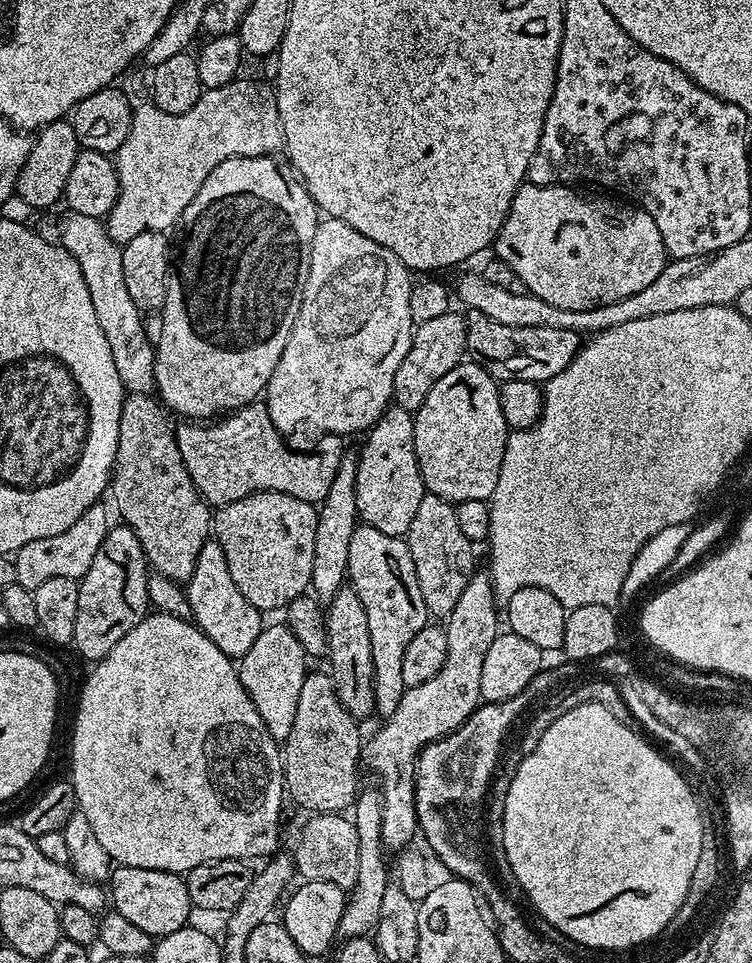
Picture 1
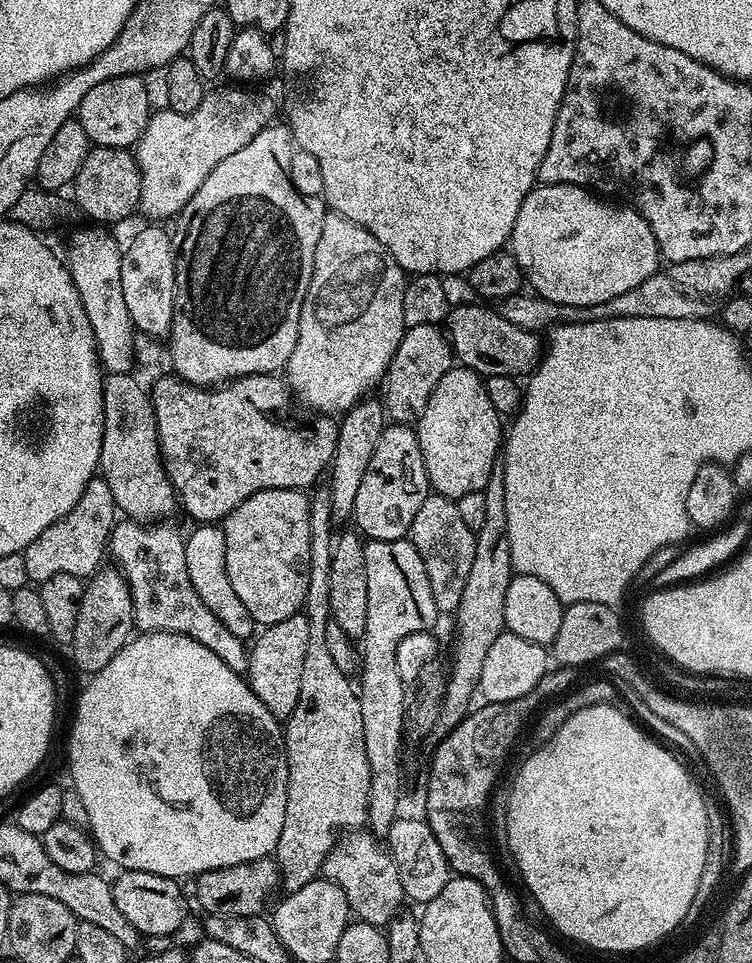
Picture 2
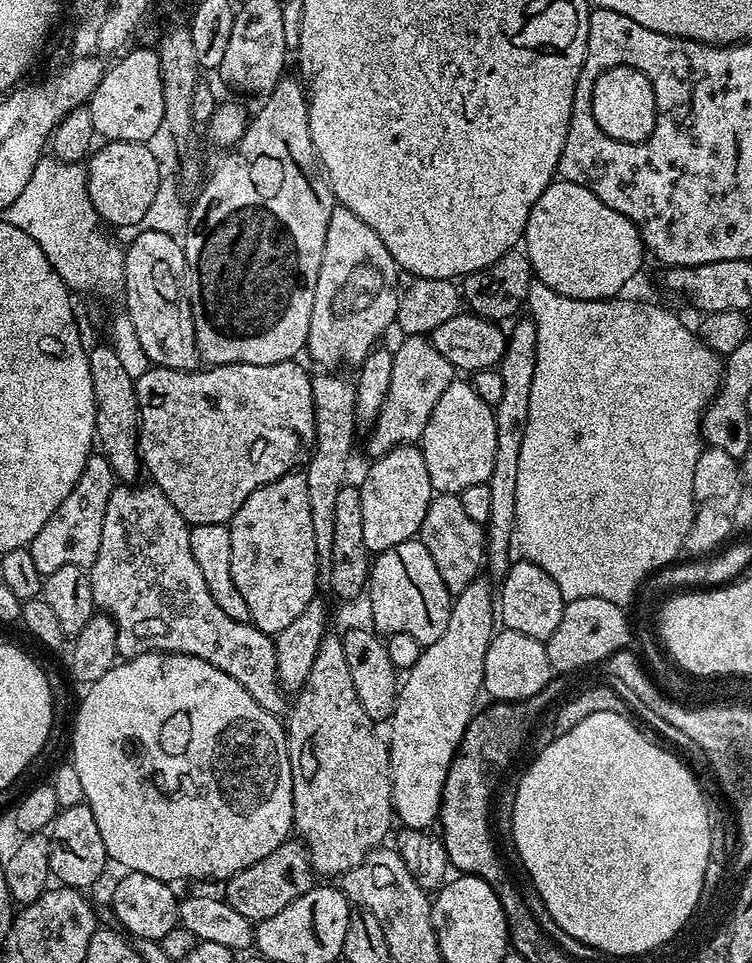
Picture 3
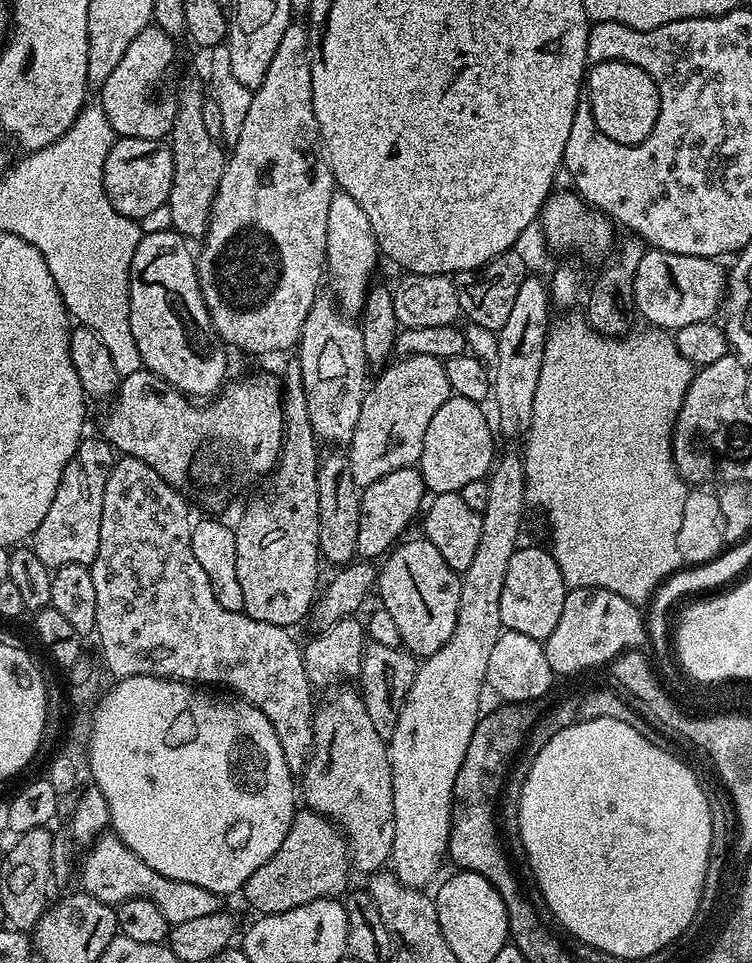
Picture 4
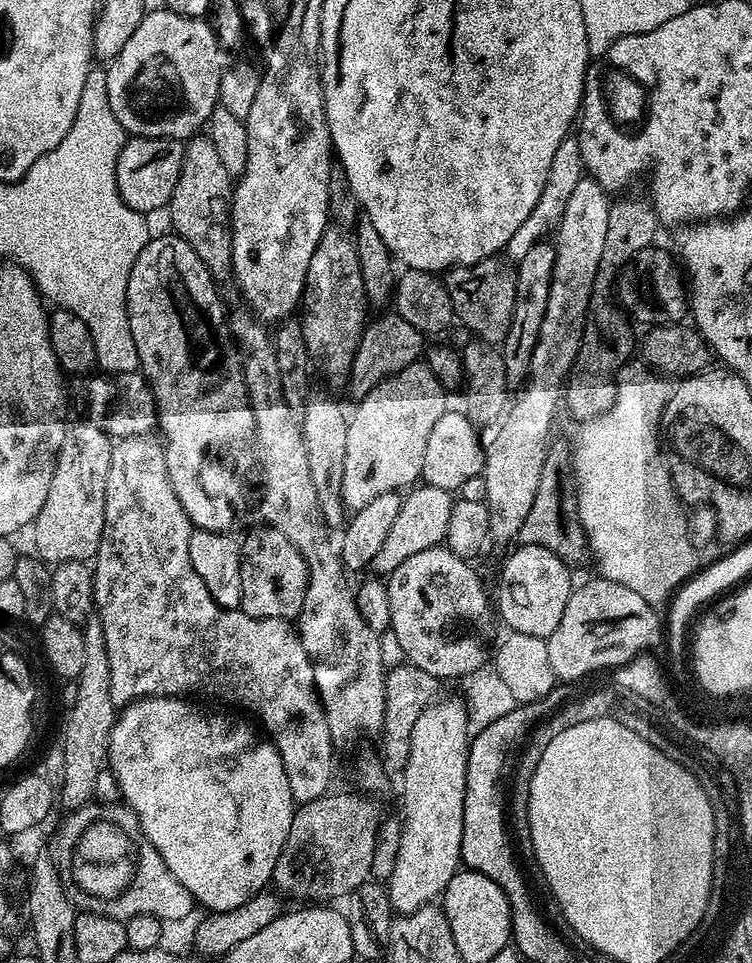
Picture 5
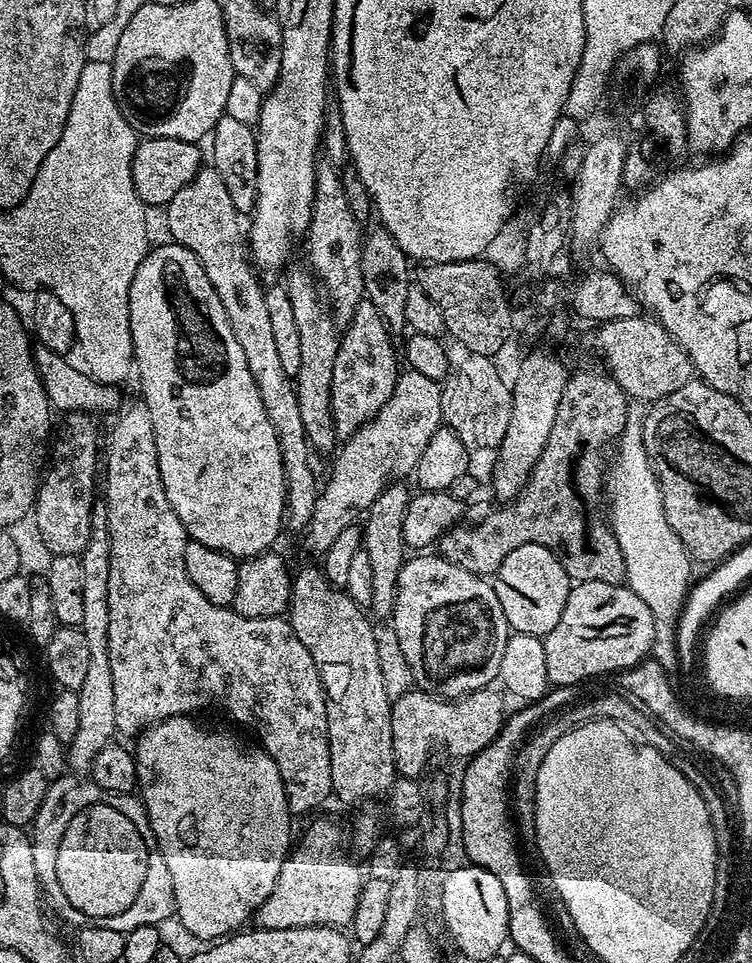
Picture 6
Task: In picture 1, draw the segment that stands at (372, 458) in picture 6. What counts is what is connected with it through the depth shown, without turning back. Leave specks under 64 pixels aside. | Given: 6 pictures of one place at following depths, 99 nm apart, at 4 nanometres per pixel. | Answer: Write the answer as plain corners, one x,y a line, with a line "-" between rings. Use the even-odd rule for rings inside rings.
449,310
430,322
415,325
410,350
406,350
406,358
402,358
398,370
394,370
392,399
395,407
404,408
413,414
417,412
422,402
426,402
426,394
430,394
434,382
450,374
454,366
462,363
467,352
466,319
463,315
459,316
456,310

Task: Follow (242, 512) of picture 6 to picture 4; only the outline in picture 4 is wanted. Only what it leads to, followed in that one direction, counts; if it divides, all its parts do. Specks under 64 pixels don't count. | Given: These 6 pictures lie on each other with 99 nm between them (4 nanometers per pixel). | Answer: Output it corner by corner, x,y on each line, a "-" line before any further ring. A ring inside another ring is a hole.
175,230
167,231
152,232
149,236
148,233
141,235
138,250
134,250
134,262
130,262
126,270
126,291
130,298
130,331
134,334
134,342
138,342
138,354
143,367
162,377
170,386
189,398
208,398
219,392
226,383
229,375
229,353
210,322
210,314
206,310
196,273
197,257
193,249
192,252
188,249
189,241

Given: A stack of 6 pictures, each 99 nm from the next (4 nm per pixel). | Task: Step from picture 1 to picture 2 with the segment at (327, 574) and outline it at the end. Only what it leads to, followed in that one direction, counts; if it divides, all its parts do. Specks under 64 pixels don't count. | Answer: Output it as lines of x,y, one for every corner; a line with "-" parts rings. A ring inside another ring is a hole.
365,398
359,404
343,413
339,421
338,446
334,446
334,458
327,473
326,491
329,494
332,519
351,521
353,519
354,501
358,498
358,486
362,486
362,478
366,474
366,466
370,466
370,457
378,446
378,438
382,438
382,430
386,427
386,409
379,399

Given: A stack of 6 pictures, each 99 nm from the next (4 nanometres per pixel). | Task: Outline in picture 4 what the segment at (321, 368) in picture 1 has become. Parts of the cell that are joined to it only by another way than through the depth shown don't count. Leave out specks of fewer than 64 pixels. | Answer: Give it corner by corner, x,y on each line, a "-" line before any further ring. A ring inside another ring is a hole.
336,190
330,198
330,210
326,217
326,276
332,279
331,295
336,307
349,318
356,318
364,311
368,289
374,283
378,249
376,239
370,230
370,218
350,194

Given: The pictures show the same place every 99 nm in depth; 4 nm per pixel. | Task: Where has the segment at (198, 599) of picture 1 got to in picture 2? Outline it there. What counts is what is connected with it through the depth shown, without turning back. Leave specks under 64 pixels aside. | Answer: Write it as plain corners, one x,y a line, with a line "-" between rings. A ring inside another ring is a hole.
212,522
201,523
192,533
187,533
184,549
190,583
194,585
194,590
198,590
198,598
202,598
202,602
206,602
206,606
210,608
210,614
214,614
214,618
218,618
218,622
222,622
222,626
226,626
230,634
241,638
251,637
258,625
250,618
250,610
246,610
246,605
242,598
238,598
234,586
230,586
230,578
226,574
226,538
223,527

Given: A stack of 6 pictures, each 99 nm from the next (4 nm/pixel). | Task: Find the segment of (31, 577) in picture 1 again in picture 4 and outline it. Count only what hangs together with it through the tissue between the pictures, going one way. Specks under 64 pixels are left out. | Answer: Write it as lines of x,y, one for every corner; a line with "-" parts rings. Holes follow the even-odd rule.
81,439
78,450
74,450
74,456
66,462
62,482
58,482
58,494
54,494
46,518
42,518
38,530
30,538
34,554
53,570
71,564
91,566
98,554
98,534
102,534
102,494
106,494
108,471
116,465
118,456
107,440
88,439

